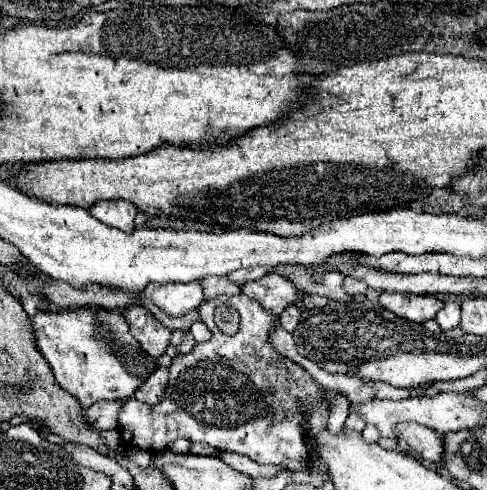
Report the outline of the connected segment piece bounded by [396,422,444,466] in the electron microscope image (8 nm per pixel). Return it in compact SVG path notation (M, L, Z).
M408 422L408 424L398 424L396 426L396 438L406 440L412 450L422 454L424 460L432 460L434 464L440 466L442 452L444 452L440 432L434 432L430 428L422 428L420 424Z

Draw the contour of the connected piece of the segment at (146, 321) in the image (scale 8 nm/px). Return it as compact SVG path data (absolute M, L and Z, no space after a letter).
M128 306L122 316L128 320L128 328L132 336L140 342L140 346L152 356L158 358L164 354L172 332L162 326L146 308L142 306Z

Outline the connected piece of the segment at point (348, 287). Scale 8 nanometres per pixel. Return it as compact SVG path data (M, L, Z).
M346 276L346 278L344 278L342 288L344 288L344 292L346 292L346 294L350 294L350 296L364 294L364 292L368 290L368 286L366 286L362 280L356 280L356 278L352 278L352 276Z

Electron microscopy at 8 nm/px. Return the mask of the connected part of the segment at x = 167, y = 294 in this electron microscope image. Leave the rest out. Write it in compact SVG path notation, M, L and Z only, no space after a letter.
M198 282L148 284L148 288L144 288L144 296L168 316L184 316L204 302L204 294Z

